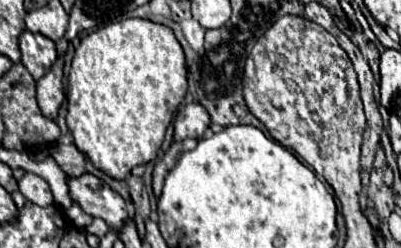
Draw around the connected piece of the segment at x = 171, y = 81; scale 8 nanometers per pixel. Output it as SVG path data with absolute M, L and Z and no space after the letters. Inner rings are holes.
M143 18L115 22L85 36L75 50L67 88L67 128L75 138L77 150L83 152L95 168L115 180L125 180L135 166L157 158L165 130L183 102L185 92L185 56L171 28Z

